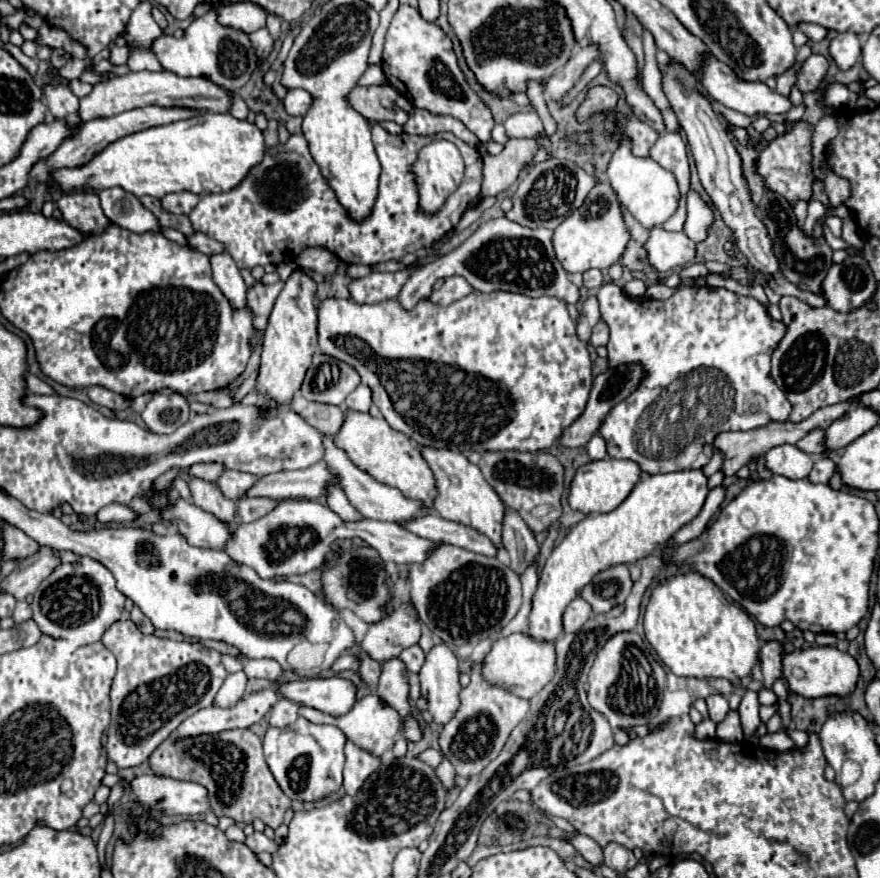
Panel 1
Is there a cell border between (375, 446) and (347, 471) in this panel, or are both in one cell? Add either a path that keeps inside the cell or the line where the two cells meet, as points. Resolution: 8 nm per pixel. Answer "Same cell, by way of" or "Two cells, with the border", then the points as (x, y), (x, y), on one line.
Two cells, with the border (332, 437), (337, 448), (345, 451), (351, 462), (358, 465), (363, 472), (372, 476), (381, 484), (398, 488), (404, 494)

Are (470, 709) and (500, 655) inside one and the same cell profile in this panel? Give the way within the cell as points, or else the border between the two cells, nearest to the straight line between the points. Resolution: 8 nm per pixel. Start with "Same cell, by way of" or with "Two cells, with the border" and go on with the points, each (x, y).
Two cells, with the border (484, 661), (482, 675), (485, 677), (485, 680), (488, 680), (491, 684), (501, 685), (503, 688), (508, 689), (509, 692), (512, 692)

